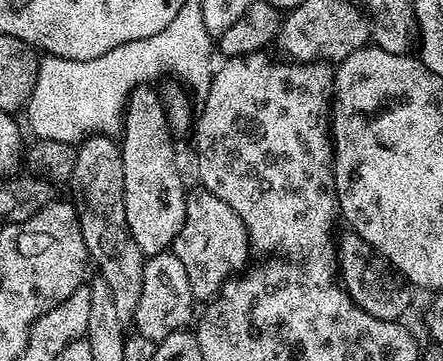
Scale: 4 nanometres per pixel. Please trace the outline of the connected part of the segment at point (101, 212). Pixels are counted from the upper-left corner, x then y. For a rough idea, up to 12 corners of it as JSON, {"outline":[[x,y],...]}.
{"outline":[[120,143],[76,147],[70,199],[120,320],[146,256],[126,225]]}

